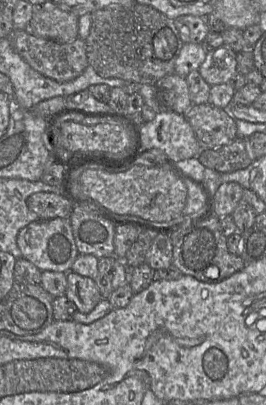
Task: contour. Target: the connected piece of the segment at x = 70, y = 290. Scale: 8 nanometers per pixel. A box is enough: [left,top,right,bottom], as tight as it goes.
[65,271,102,313]

